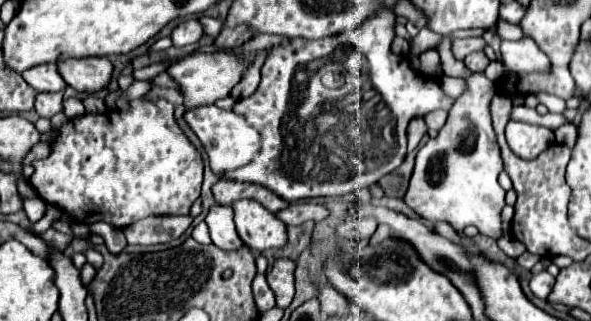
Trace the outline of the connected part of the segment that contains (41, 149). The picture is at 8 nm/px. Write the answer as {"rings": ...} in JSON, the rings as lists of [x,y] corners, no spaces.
{"rings":[[[40,142],[40,144],[36,144],[32,150],[30,150],[30,154],[26,156],[26,160],[24,160],[24,166],[28,166],[28,164],[32,164],[34,160],[40,160],[40,158],[44,158],[48,152],[50,152],[50,144],[46,144],[46,142]]]}

